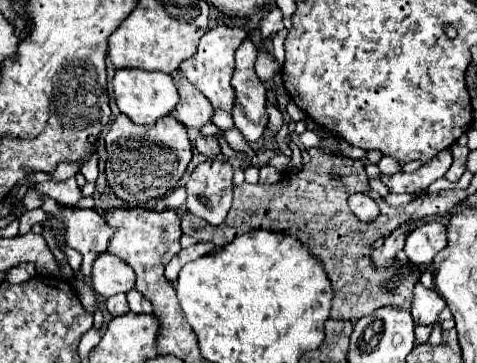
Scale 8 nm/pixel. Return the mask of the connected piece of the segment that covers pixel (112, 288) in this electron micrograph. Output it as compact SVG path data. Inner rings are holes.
M102 252L94 264L92 264L92 288L104 296L110 298L118 292L130 292L134 288L134 270L120 260L118 256L110 254L110 252Z

